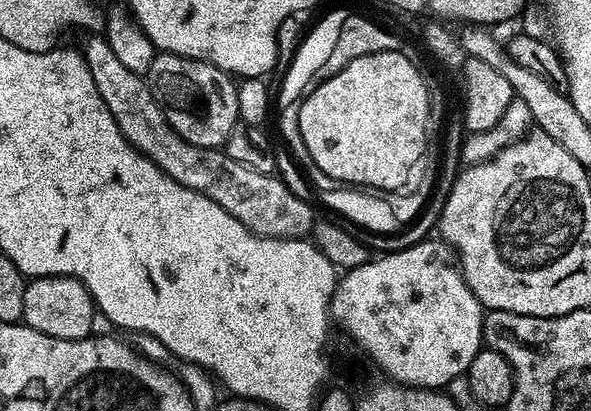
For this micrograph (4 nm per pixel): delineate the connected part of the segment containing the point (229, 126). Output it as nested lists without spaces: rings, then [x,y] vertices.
[[[157,55],[153,62],[154,93],[165,108],[164,115],[189,145],[198,149],[221,149],[239,123],[237,85],[224,70],[207,62],[176,55]]]

